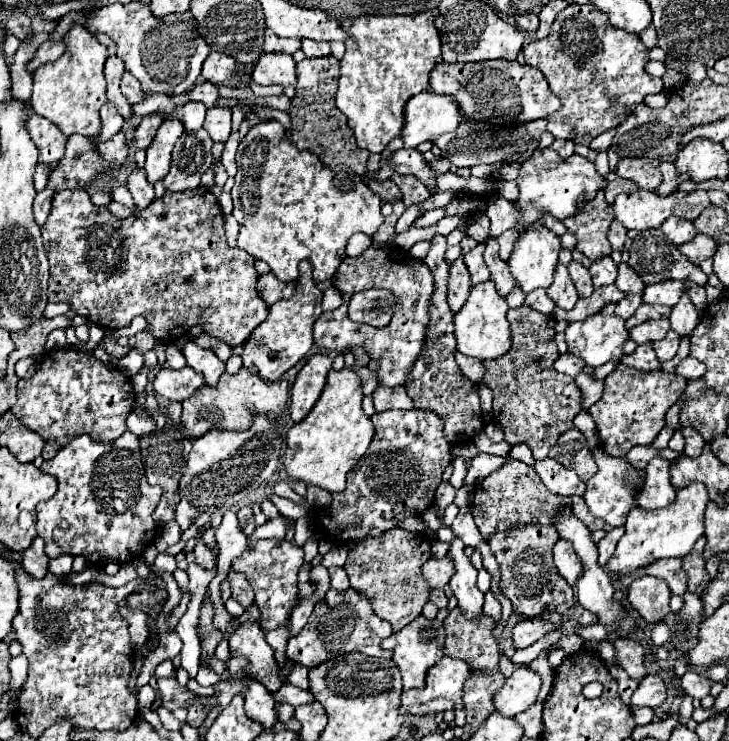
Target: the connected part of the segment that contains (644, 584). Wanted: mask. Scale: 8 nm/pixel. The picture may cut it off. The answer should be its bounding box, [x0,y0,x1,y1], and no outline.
[627,576,671,624]

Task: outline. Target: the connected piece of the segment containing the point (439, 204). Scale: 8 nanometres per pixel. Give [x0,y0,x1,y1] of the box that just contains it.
[423,192,455,212]

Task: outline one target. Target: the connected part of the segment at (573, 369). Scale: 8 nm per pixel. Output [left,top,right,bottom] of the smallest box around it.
[555,354,585,376]

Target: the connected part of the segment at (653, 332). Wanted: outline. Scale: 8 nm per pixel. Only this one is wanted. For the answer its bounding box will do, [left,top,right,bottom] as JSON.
[629,318,671,344]

